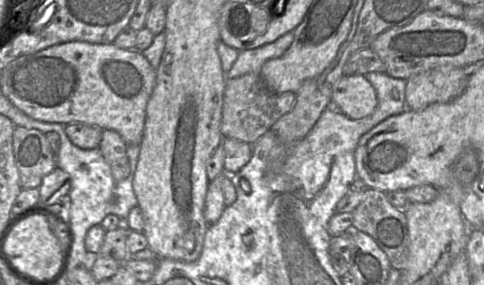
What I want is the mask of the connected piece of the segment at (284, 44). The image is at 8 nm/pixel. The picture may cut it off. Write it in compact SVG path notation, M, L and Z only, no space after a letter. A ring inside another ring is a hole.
M293 32L286 33L272 43L239 52L226 78L237 78L246 74L260 75L261 68L266 61L281 57L291 46L294 39Z

